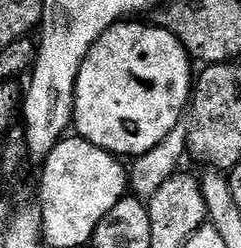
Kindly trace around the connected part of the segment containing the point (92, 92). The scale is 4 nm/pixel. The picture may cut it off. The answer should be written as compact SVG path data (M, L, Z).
M122 21L116 23L114 27L109 28L93 42L93 48L87 53L87 57L83 61L83 65L79 69L79 77L77 78L77 88L73 94L73 114L72 122L77 122L76 134L80 138L86 139L88 143L93 143L96 147L102 147L104 151L110 151L112 155L118 157L136 157L146 155L151 149L155 149L171 132L178 130L177 122L181 119L181 114L185 111L185 106L189 103L189 86L194 86L195 75L189 72L189 63L191 64L191 56L186 51L185 46L177 40L177 36L172 31L168 31L163 25L157 27L148 27L145 23L137 23L141 21Z

